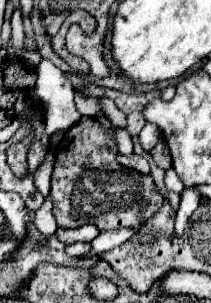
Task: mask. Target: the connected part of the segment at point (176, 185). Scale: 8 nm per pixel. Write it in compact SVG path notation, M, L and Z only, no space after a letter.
M170 168L168 169L168 171L165 171L164 183L168 191L176 191L176 193L180 193L180 191L184 189L184 183L182 183L182 181L178 179L178 175L173 168Z

